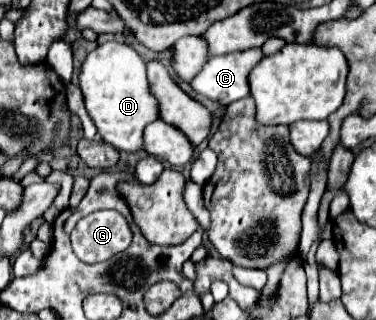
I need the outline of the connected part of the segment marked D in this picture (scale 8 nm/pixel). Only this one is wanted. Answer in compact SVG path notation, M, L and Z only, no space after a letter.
M106 41L88 53L80 73L80 89L86 111L106 143L126 153L138 153L144 149L144 125L160 119L160 107L156 95L150 91L146 65L130 45Z

